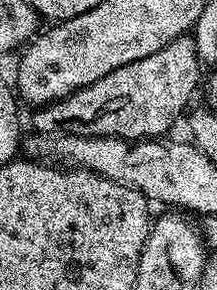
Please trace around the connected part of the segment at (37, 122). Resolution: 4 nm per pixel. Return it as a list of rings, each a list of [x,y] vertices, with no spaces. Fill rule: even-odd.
[[[183,37],[164,45],[152,57],[144,57],[140,61],[132,61],[86,87],[66,95],[63,99],[55,99],[52,103],[43,103],[37,108],[34,115],[34,127],[43,131],[46,137],[56,135],[79,135],[80,137],[100,137],[109,135],[111,139],[124,139],[127,141],[146,141],[151,137],[162,137],[166,130],[178,119],[182,110],[185,112],[191,106],[190,98],[194,90],[199,90],[200,75],[198,79],[200,62],[195,55],[193,42]]]

